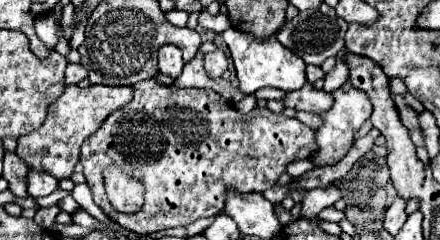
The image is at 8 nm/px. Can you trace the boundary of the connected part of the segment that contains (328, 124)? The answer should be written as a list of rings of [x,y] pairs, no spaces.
[[[345,82],[341,88],[337,88],[333,92],[333,106],[327,112],[319,112],[317,116],[323,120],[323,124],[313,130],[315,132],[315,142],[317,142],[317,152],[313,152],[309,156],[309,160],[313,162],[315,168],[333,166],[349,152],[349,148],[353,146],[357,130],[371,116],[371,100],[363,90],[357,90],[355,86]]]

